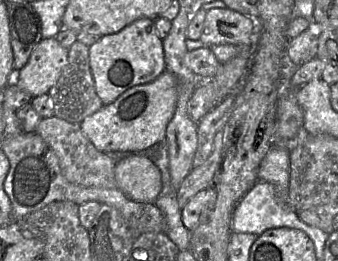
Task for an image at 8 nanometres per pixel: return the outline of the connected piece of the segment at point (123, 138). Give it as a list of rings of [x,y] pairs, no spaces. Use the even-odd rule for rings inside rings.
[[[164,71],[156,80],[128,89],[113,103],[85,118],[80,127],[85,136],[101,152],[132,154],[150,151],[165,141],[166,128],[172,120],[178,99],[178,81]]]

